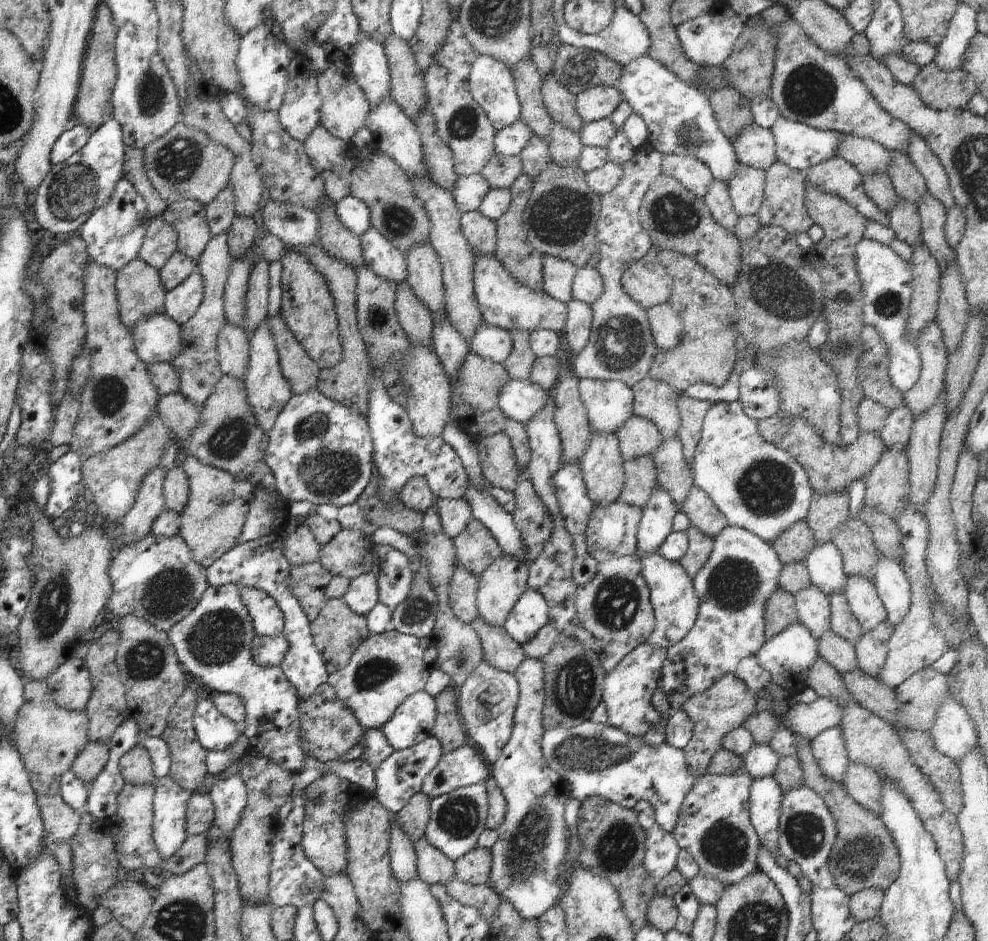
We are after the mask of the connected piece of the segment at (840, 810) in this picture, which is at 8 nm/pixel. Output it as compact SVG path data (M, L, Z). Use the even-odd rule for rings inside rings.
M802 735L796 736L799 742L797 758L803 770L804 784L822 798L835 820L837 837L827 865L838 888L849 897L870 887L885 891L896 880L900 868L899 852L890 831L878 815L857 803L844 785L822 774L819 762L813 755L811 741L802 738Z

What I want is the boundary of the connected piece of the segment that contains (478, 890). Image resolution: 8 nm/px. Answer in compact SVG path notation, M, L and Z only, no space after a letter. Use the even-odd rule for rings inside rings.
M457 876L446 884L447 893L460 904L474 907L489 924L493 921L501 903L500 896L488 885L471 885L462 882Z

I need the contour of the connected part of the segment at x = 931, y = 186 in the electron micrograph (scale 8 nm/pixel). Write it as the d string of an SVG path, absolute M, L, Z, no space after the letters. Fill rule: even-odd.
M911 132L908 155L911 163L924 178L928 192L937 198L947 211L956 206L944 166L930 150L928 143L914 132Z

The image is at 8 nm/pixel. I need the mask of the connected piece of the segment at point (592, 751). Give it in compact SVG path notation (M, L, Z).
M591 720L569 729L557 726L545 731L541 745L548 766L570 787L572 799L582 802L600 797L627 809L632 809L640 801L649 802L654 807L656 822L669 833L677 821L681 802L698 778L687 771L684 751L674 748L666 740L662 744L647 745L642 737L631 737L619 728L599 725Z

